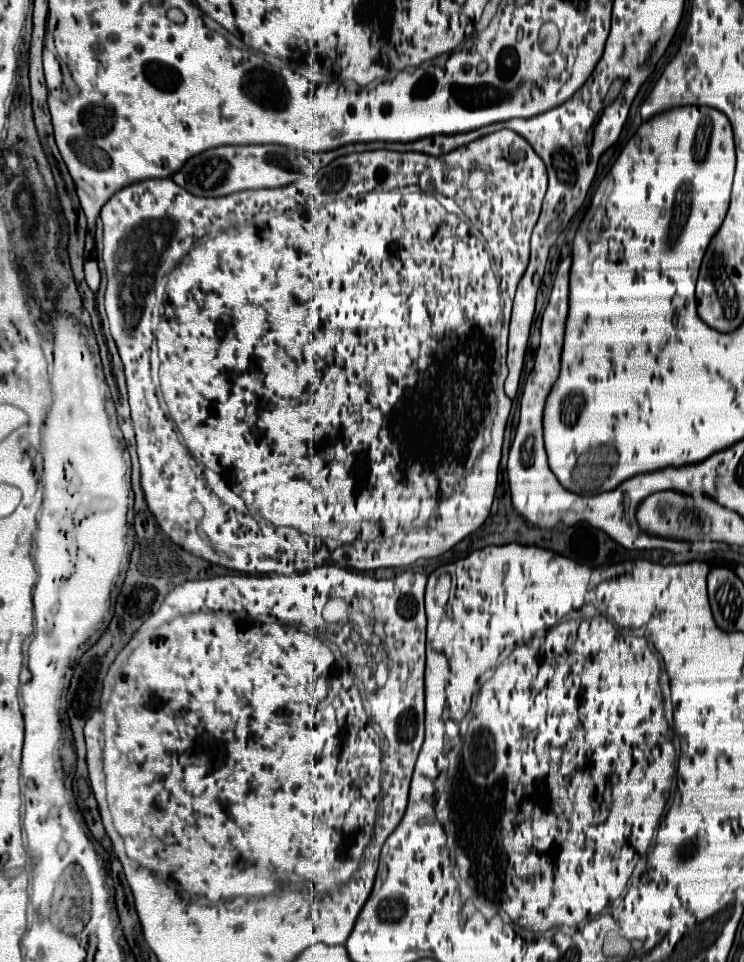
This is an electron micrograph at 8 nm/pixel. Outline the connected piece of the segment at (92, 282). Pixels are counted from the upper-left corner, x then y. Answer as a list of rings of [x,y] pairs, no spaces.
[[[84,266],[84,272],[86,272],[86,282],[88,282],[90,290],[98,292],[98,286],[100,286],[100,270],[98,270],[98,266]]]

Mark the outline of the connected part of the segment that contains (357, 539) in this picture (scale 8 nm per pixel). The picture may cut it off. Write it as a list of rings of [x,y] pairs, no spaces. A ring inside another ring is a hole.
[[[498,130],[498,132],[492,132],[488,136],[482,136],[474,142],[470,142],[468,146],[462,146],[438,157],[418,154],[418,152],[390,152],[390,150],[348,154],[348,156],[336,158],[326,168],[320,168],[316,172],[316,182],[314,182],[314,178],[302,178],[284,188],[244,190],[244,192],[230,194],[224,198],[198,198],[198,196],[186,192],[184,188],[180,188],[178,184],[174,184],[170,178],[144,180],[144,182],[136,182],[132,186],[118,190],[118,194],[114,194],[102,206],[102,212],[100,212],[100,218],[104,222],[104,264],[106,264],[106,274],[108,274],[106,314],[110,320],[110,332],[114,336],[114,342],[118,346],[118,352],[120,352],[120,358],[124,364],[131,419],[134,422],[136,442],[138,442],[142,490],[144,490],[150,512],[154,514],[158,526],[170,536],[170,540],[174,544],[182,546],[186,552],[192,552],[198,558],[204,558],[212,564],[218,564],[228,570],[244,572],[244,574],[308,572],[310,568],[326,564],[326,562],[366,572],[366,570],[376,570],[376,568],[408,566],[408,564],[414,564],[418,558],[436,558],[436,556],[448,552],[450,548],[454,548],[468,534],[478,530],[484,524],[484,520],[488,518],[496,496],[498,468],[500,468],[500,458],[502,458],[502,440],[504,440],[506,421],[512,407],[512,401],[506,398],[504,391],[504,381],[508,375],[506,359],[509,324],[518,282],[520,282],[520,278],[528,266],[528,258],[530,258],[530,234],[540,216],[547,186],[546,166],[538,158],[538,154],[532,150],[532,146],[520,134],[516,134],[512,130]],[[226,222],[236,224],[236,230],[222,230],[222,226]],[[218,232],[220,232],[220,244],[204,244],[204,242],[218,238]]]

